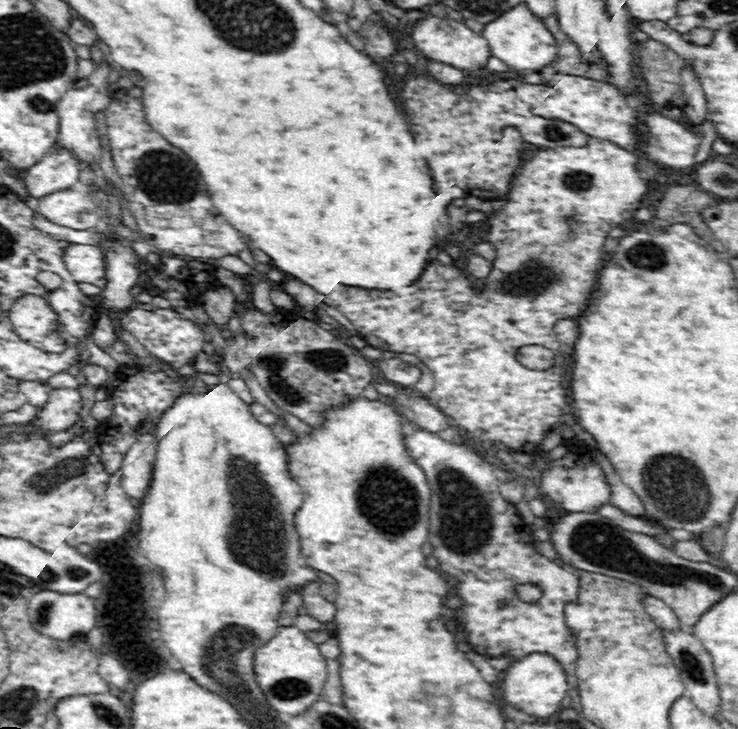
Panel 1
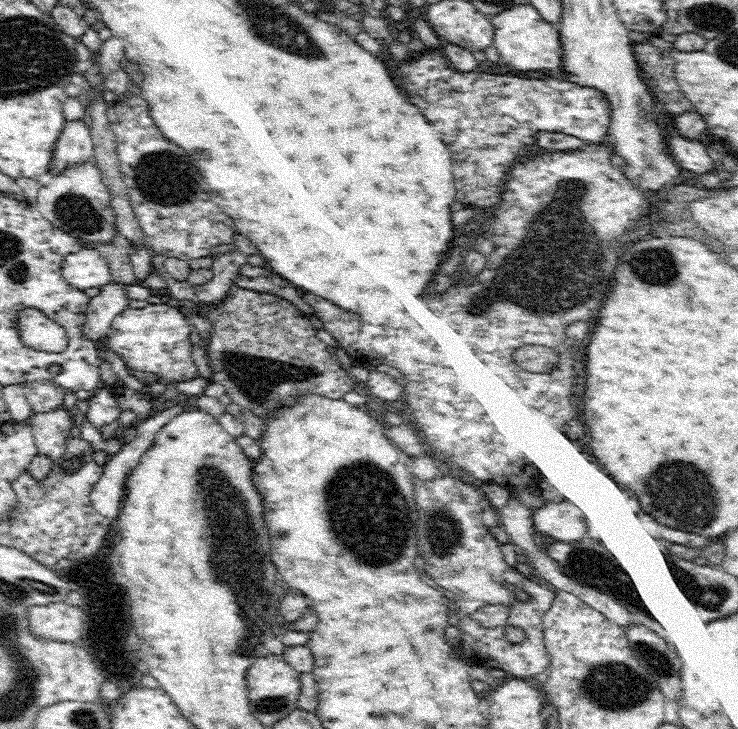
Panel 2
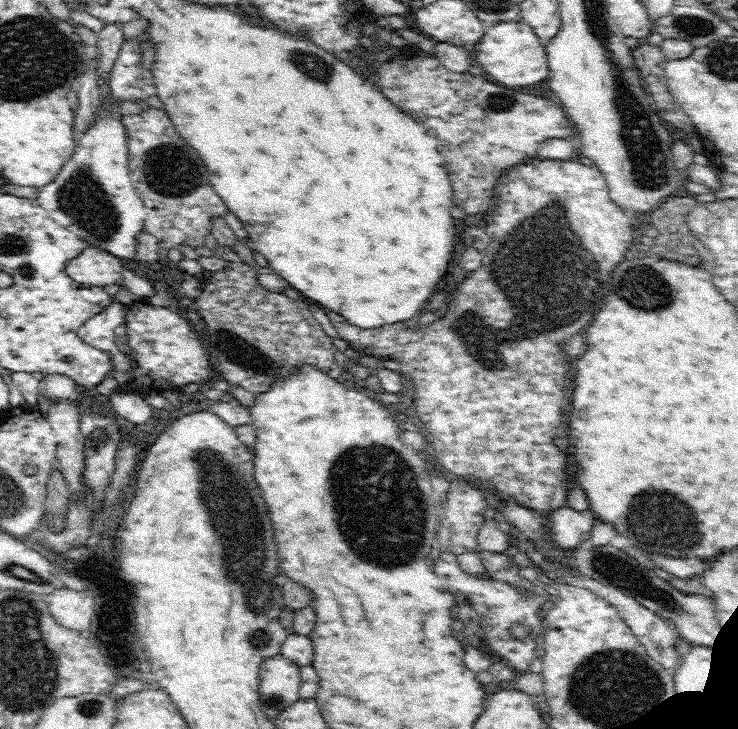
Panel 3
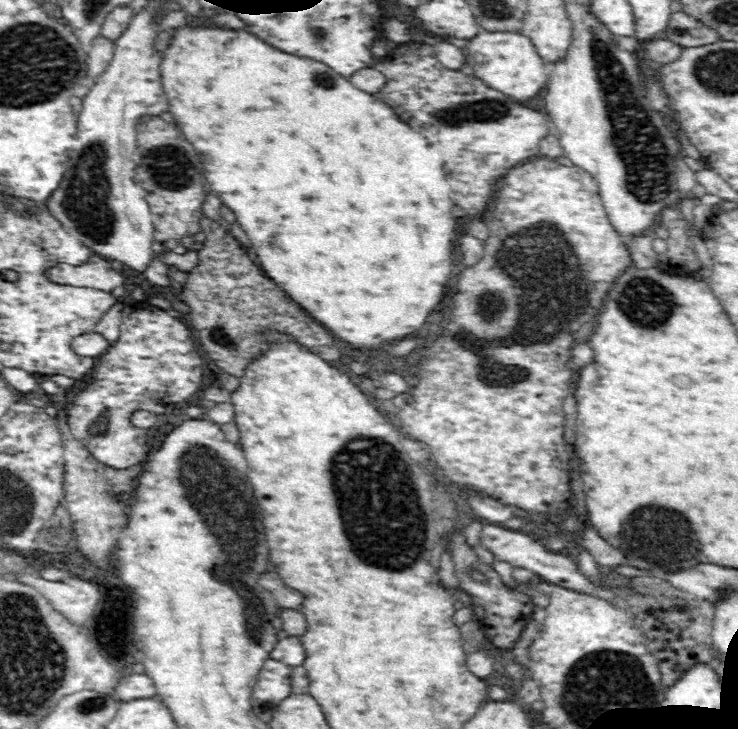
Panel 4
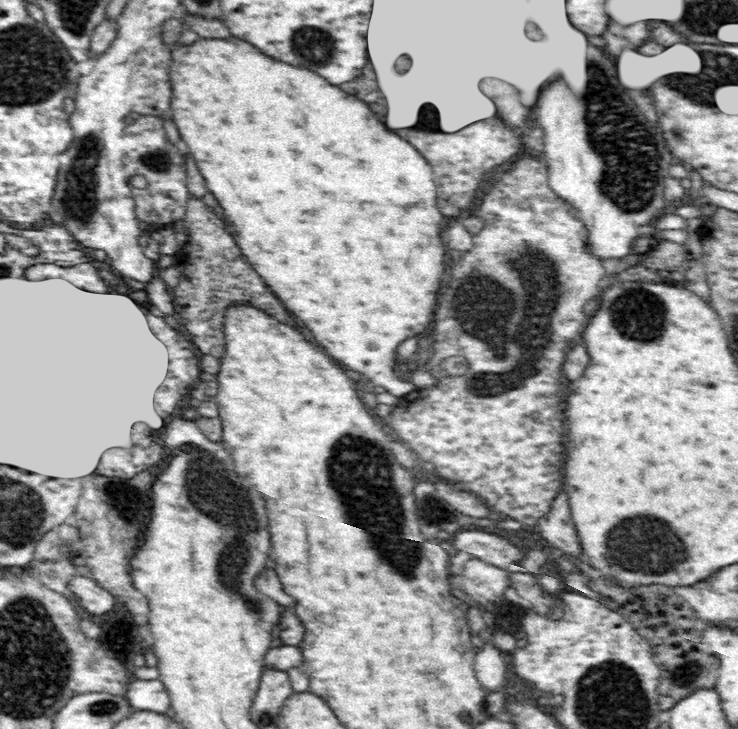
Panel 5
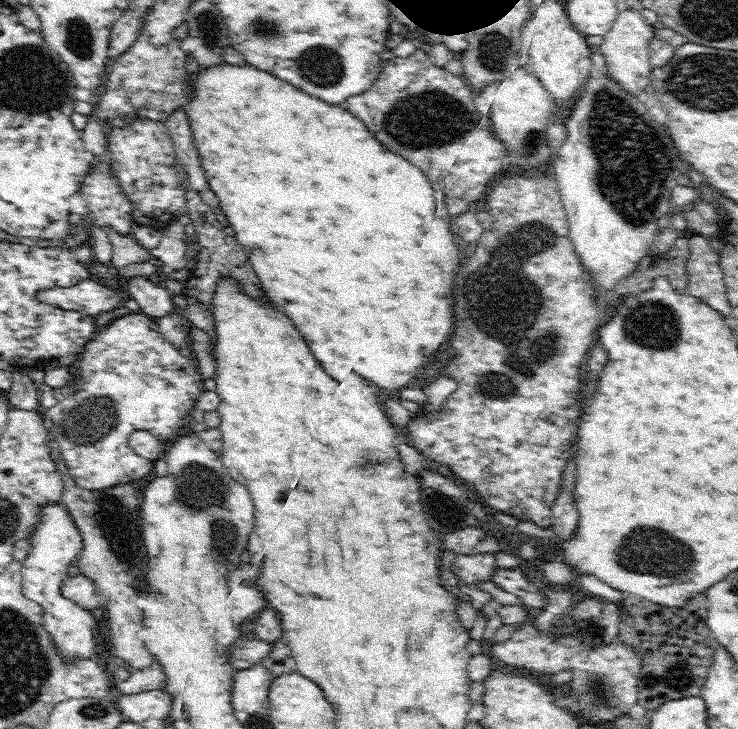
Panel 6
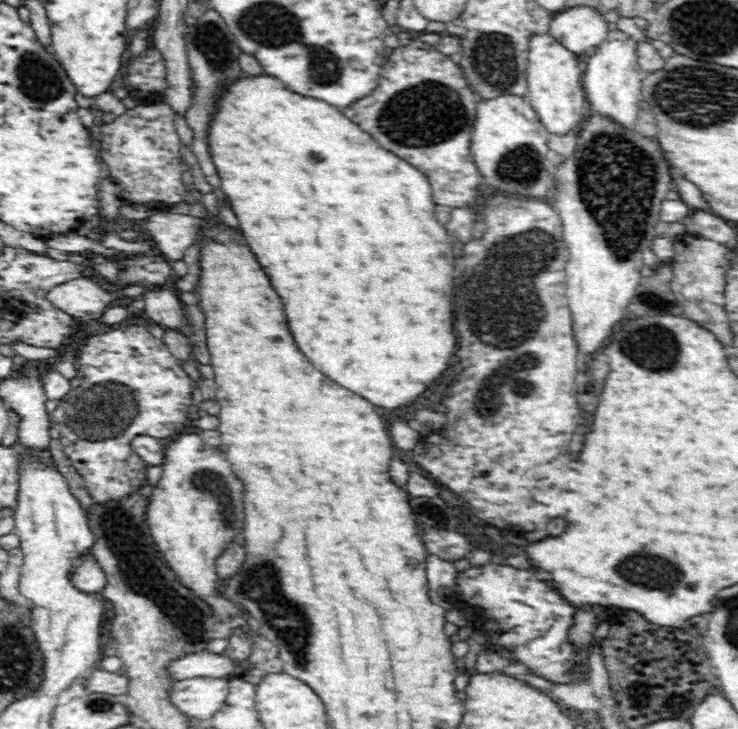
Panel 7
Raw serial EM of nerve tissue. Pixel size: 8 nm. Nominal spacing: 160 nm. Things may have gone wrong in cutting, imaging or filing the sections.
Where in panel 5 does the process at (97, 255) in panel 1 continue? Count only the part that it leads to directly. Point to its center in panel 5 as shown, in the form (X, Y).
(84, 276)

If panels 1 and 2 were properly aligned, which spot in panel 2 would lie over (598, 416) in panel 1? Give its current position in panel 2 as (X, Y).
(608, 410)

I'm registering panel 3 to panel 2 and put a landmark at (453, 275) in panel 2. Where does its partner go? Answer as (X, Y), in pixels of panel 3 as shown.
(449, 278)

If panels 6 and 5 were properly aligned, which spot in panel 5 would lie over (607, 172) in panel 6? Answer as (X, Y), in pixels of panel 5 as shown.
(594, 176)

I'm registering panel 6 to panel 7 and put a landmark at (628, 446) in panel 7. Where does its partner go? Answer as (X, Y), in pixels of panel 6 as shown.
(632, 438)

